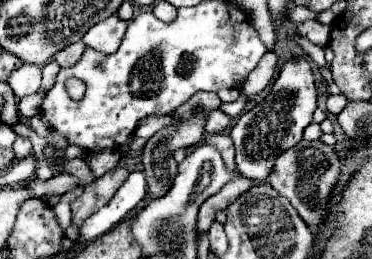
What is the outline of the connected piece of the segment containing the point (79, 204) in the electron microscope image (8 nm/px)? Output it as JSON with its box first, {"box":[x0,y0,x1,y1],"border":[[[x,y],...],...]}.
{"box":[70,166,128,224],"border":[[[118,166],[106,172],[104,176],[96,178],[92,184],[84,186],[84,192],[70,204],[72,224],[84,224],[94,212],[98,212],[104,204],[108,204],[126,178],[128,178],[128,170]]]}

